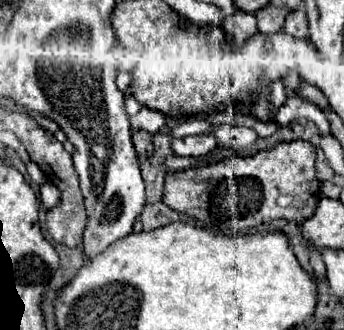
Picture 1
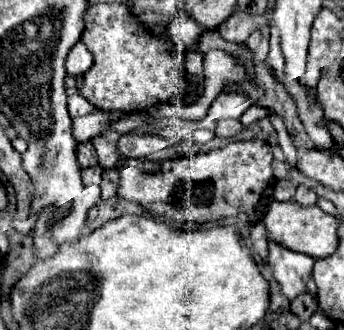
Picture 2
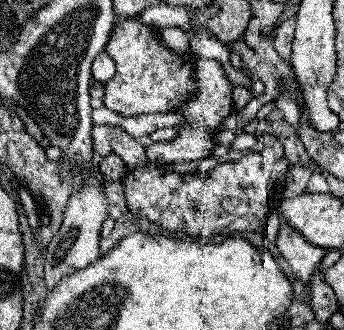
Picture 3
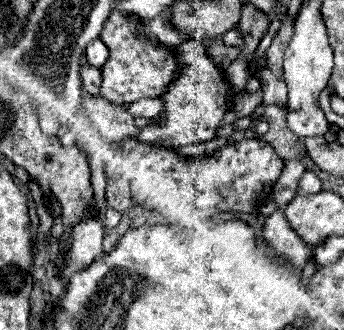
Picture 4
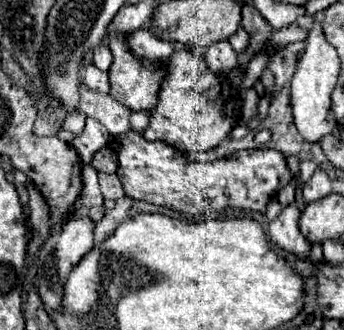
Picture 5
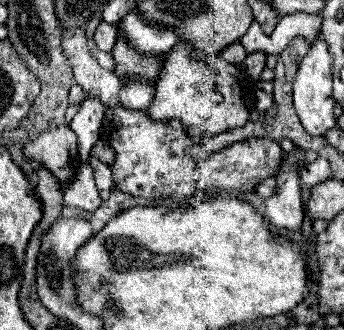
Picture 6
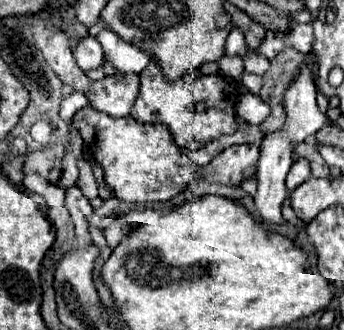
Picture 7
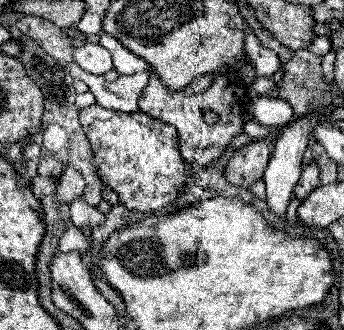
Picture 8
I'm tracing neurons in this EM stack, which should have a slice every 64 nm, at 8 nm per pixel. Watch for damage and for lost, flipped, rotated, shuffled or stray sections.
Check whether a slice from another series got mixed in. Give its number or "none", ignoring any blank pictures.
none

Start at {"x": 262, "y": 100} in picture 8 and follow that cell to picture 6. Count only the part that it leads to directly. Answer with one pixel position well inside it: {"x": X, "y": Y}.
{"x": 265, "y": 102}

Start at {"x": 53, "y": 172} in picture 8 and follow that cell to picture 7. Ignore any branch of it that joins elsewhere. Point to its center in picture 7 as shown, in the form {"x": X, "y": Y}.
{"x": 48, "y": 163}

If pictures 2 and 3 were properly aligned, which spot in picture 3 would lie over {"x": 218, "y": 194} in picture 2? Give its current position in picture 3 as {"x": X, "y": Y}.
{"x": 232, "y": 211}

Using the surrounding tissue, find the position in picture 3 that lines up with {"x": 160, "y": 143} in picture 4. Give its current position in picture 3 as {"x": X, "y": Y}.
{"x": 166, "y": 156}

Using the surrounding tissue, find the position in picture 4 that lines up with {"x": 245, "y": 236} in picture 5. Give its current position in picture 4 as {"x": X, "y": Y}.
{"x": 234, "y": 232}

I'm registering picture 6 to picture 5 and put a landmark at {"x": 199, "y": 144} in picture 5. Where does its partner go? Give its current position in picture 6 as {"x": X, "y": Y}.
{"x": 208, "y": 128}

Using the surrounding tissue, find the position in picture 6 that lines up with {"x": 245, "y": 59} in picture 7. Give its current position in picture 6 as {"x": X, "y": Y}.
{"x": 262, "y": 52}

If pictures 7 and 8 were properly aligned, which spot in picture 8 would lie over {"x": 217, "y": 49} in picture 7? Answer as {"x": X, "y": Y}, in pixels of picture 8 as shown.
{"x": 225, "y": 47}

